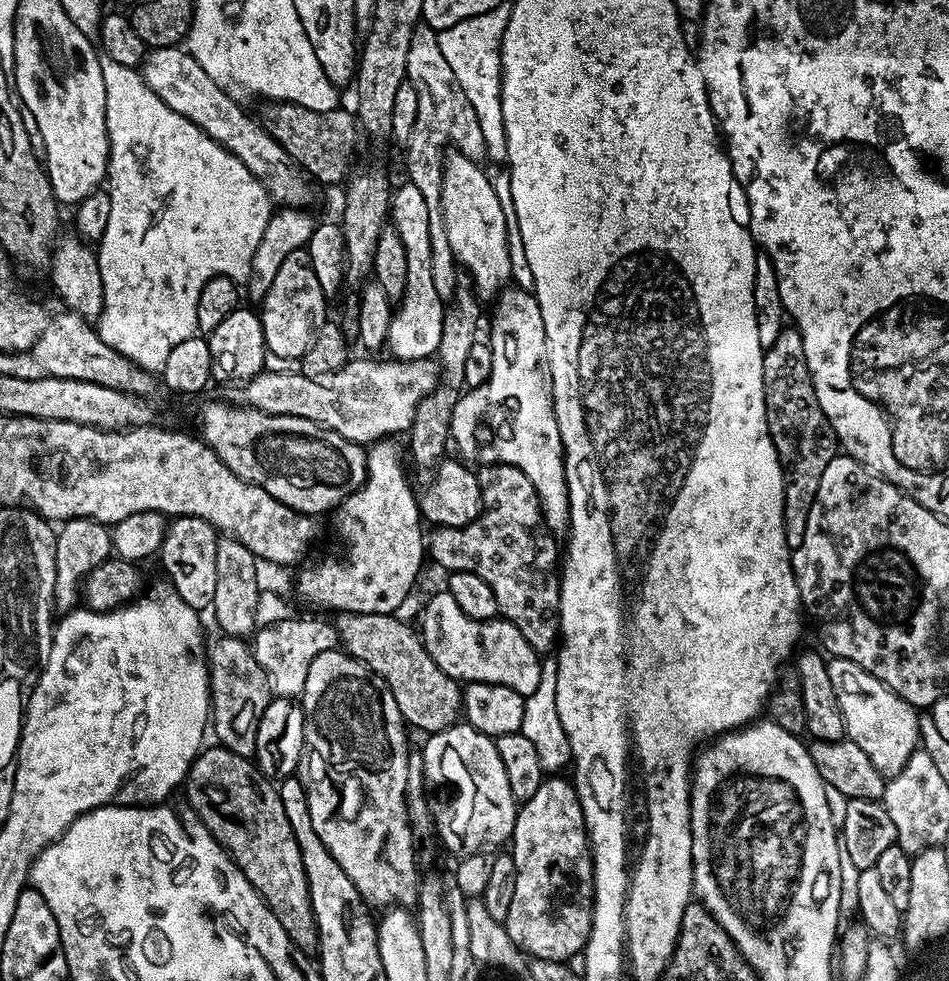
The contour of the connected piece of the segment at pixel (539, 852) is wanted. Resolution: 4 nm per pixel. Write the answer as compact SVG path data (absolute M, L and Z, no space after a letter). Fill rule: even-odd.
M560 774L549 775L538 786L534 798L525 800L519 805L510 841L510 854L514 858L514 870L516 871L516 877L514 878L514 899L510 902L510 910L503 913L502 916L504 929L508 931L510 938L517 944L521 952L538 960L558 960L561 962L566 962L574 954L583 952L585 946L588 944L590 930L592 929L592 899L594 898L592 848L588 844L588 831L584 825L582 806L580 805L580 799L576 793L575 783L573 783L571 779L563 780L564 778L565 777Z

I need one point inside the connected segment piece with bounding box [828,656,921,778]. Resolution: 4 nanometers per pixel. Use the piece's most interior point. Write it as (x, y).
(882, 724)

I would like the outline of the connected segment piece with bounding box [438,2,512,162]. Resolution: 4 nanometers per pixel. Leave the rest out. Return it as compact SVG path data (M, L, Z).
M502 2L494 10L486 10L474 18L466 18L454 26L439 29L438 32L438 46L442 46L442 55L446 58L450 70L454 70L454 78L458 78L462 94L466 94L470 106L474 106L478 127L482 130L484 154L489 161L496 160L492 162L504 162L508 159L500 101L500 47L502 34L506 30L506 22L511 13L511 7Z

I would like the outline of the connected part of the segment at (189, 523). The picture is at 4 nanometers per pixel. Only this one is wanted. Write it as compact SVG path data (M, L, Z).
M177 516L167 525L161 543L158 560L164 567L167 583L186 602L197 610L211 609L214 602L214 586L218 583L218 569L214 567L214 554L218 533L210 522L193 516Z

